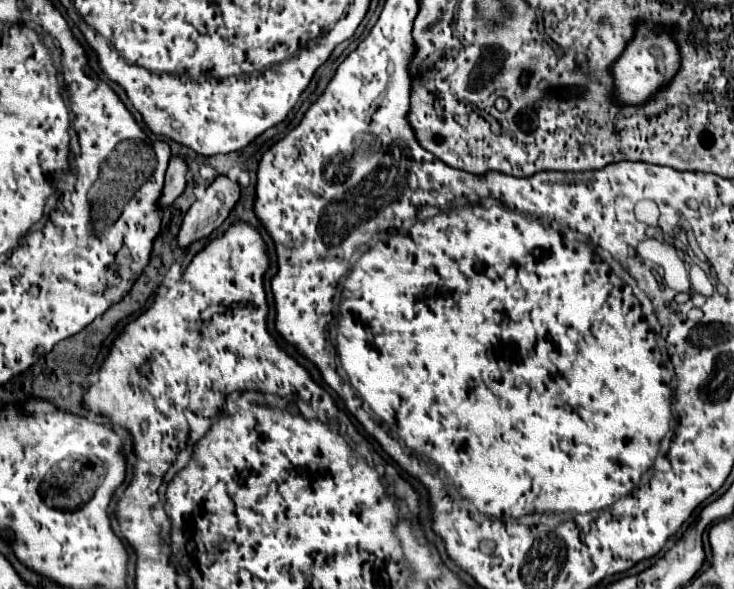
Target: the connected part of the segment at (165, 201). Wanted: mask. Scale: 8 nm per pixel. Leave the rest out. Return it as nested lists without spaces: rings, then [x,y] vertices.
[[[172,157],[168,171],[166,171],[166,183],[164,183],[164,189],[162,189],[162,195],[160,195],[160,203],[158,203],[162,209],[170,207],[176,201],[176,197],[184,191],[186,173],[188,173],[186,163],[180,157]]]

